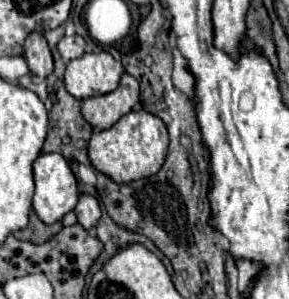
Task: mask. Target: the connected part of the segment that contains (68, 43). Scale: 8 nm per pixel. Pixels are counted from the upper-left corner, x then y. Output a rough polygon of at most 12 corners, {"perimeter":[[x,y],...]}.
{"perimeter":[[64,38],[58,42],[62,60],[80,58],[84,54],[82,44]]}

